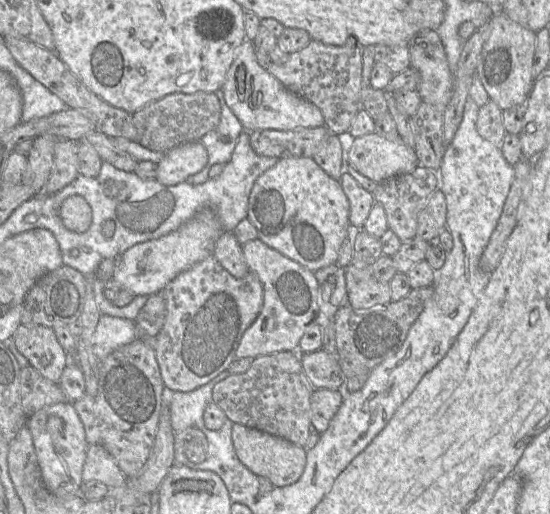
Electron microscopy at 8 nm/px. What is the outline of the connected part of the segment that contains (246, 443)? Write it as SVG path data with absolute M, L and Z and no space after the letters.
M234 423L232 442L239 460L257 476L268 478L274 487L295 483L306 465L306 449L286 439L269 433Z

